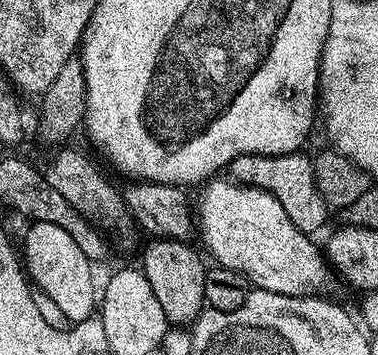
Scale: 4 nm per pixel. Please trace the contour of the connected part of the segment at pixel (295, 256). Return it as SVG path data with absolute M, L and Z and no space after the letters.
M226 176L211 177L205 186L198 206L196 202L196 230L202 233L205 253L210 253L217 265L240 272L251 287L260 290L293 298L321 291L318 289L326 282L327 259L320 253L319 243L317 246L311 235L300 232L288 220L276 196L255 186L240 186Z

